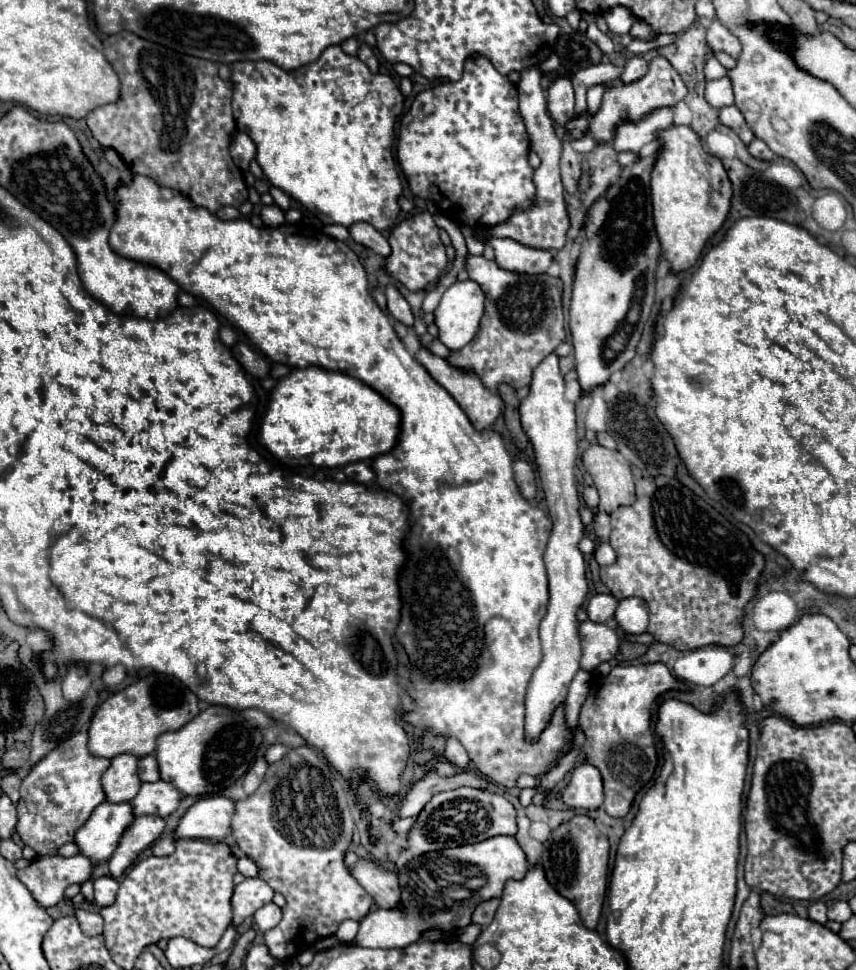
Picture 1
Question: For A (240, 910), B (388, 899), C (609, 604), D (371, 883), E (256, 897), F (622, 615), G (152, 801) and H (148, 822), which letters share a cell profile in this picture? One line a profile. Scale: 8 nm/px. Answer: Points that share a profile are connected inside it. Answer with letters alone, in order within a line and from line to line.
A E
B D
C
F
G
H

